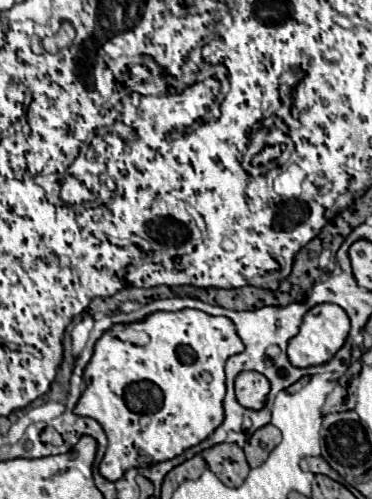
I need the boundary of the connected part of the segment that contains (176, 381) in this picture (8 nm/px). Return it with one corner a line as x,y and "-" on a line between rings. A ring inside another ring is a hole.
191,308
177,310
177,312
153,312
153,314
145,316
141,322
133,322
133,324
129,324
129,326
131,326
133,330
143,330
143,332
147,332
149,344
145,344
145,346
135,346
135,344
131,344
131,342
119,340
119,338
113,334
113,330
107,330
107,332
95,342
93,356
91,356
89,364
85,366
85,372
83,372
83,376
87,378
87,388
83,390
79,402
77,402
75,408
73,408
75,414
79,414
79,416
89,416
89,418
97,420
97,422
103,426
105,434
107,434
107,452
105,452
105,456
103,456
103,460
101,460
101,464
99,464
99,472
101,472
107,480
111,480
111,482
119,480
119,478
125,474
125,470
129,470
131,466
139,466
139,468
141,468
141,466
145,466
145,464
151,466
151,464
155,464
155,462
163,462
163,460
167,460
167,458
175,458
175,456
179,456
183,450
187,450
187,448
199,444
203,438
207,438
207,436
215,430
215,426
219,426
219,424
223,422
223,394
225,394
225,370
223,370
223,368
225,368
225,362
227,362
229,356
239,354
239,352
243,352
243,348
245,348
243,342
241,342
241,338
237,336
235,324
233,324
229,318
225,318
225,316
209,316
209,314
201,312
201,310
191,310

